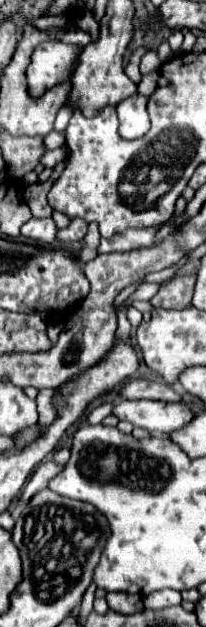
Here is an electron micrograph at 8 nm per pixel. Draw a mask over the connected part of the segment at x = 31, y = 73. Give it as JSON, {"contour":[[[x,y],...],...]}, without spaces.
{"contour":[[[58,39],[38,45],[30,57],[30,65],[26,71],[28,93],[34,99],[38,99],[54,85],[68,81],[74,71],[78,55],[80,55],[78,45],[62,43]]]}

